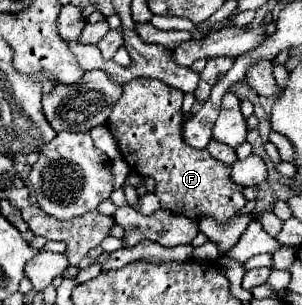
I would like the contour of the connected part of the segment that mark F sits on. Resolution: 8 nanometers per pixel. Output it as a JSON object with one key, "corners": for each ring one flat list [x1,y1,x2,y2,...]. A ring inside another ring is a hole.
{"corners":[[133,78,131,82,127,82,123,86,123,94,117,100,117,104,113,106,111,116,107,120,107,128,115,136,117,146,121,150,121,156,131,166,131,170,139,172,139,174,153,176,157,180,157,186,155,186,153,194,159,198,163,210,169,210,173,214,183,214,191,220,213,218,215,222,223,224,223,222,231,220,233,216,237,216,241,212,241,208,247,204,247,198,243,196,243,188,239,184,233,184,233,180,229,180,231,166,221,164,219,160,213,160,213,156,209,156,207,148,197,150,197,148,185,144,181,102,183,102,183,92,181,90,171,88,171,86,163,84,161,80]]}

